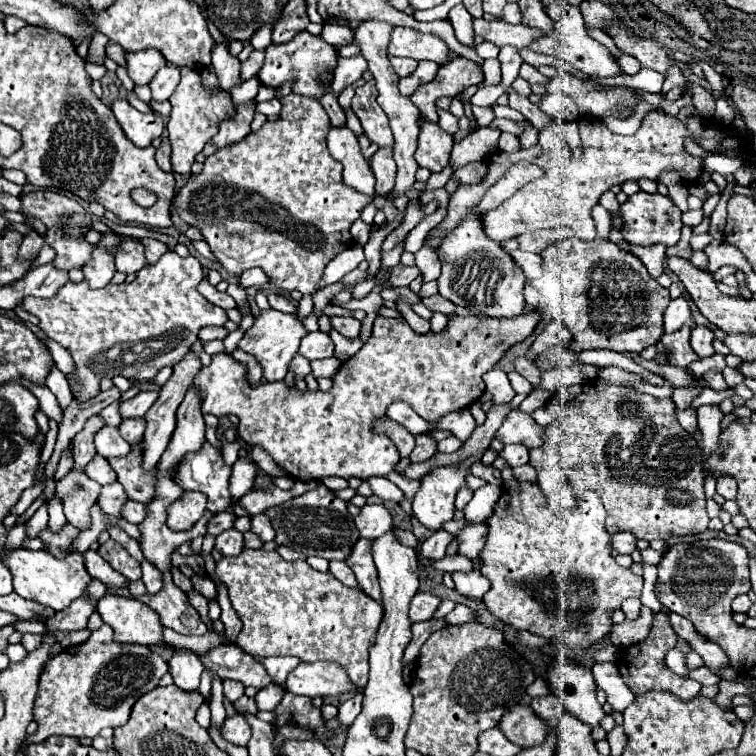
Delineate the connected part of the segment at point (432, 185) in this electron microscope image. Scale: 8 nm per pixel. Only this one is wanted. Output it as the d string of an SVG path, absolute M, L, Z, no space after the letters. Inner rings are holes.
M447 165L441 173L433 173L429 177L429 181L427 181L427 189L425 191L433 191L433 189L439 189L439 187L445 187L445 183L451 179L451 175L453 175L451 165Z

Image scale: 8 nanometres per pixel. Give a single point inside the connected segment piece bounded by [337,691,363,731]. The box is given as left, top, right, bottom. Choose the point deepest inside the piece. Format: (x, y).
(350, 709)

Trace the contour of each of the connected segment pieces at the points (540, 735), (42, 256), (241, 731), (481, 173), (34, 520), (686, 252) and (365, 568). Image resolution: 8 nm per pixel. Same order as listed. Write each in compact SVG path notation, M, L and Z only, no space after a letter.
M527 705L511 707L503 715L499 727L507 735L509 741L517 743L523 749L541 745L547 739L547 733L551 729L549 723L537 719L535 711L531 711L531 707L527 707Z
M44 245L39 255L32 263L31 269L34 269L35 267L38 267L45 263L53 261L53 259L55 258L55 255L56 255L56 252L53 248L51 248L48 245Z
M235 713L225 719L221 727L221 735L235 745L247 745L251 739L251 727L241 713Z
M473 161L473 163L467 163L463 167L459 167L453 175L453 179L459 179L461 183L479 183L483 181L483 177L487 175L485 171L485 161Z
M47 503L43 507L39 507L27 521L25 521L25 531L27 531L27 537L37 537L45 527L47 527Z
M683 227L681 239L677 245L667 247L667 257L683 257L683 259L691 259L691 247L689 247L689 239L691 239L691 227Z
M359 539L353 547L351 557L347 559L347 565L353 569L359 587L375 601L379 601L379 581L377 581L377 569L371 559L371 539Z

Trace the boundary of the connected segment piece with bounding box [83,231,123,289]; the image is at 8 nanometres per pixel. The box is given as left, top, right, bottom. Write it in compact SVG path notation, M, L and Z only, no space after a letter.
M107 231L101 235L99 243L95 245L95 253L91 253L89 263L83 265L85 279L93 289L105 287L111 281L115 273L115 251L121 243L123 239L115 231Z

